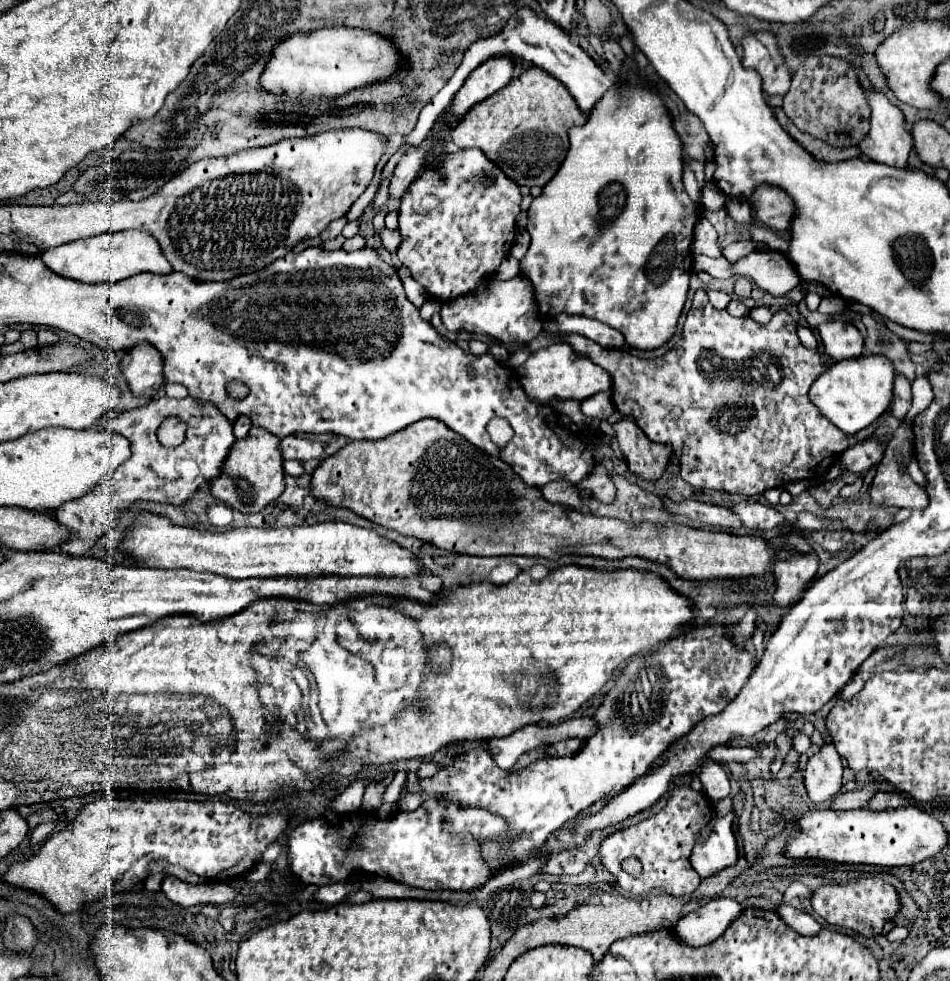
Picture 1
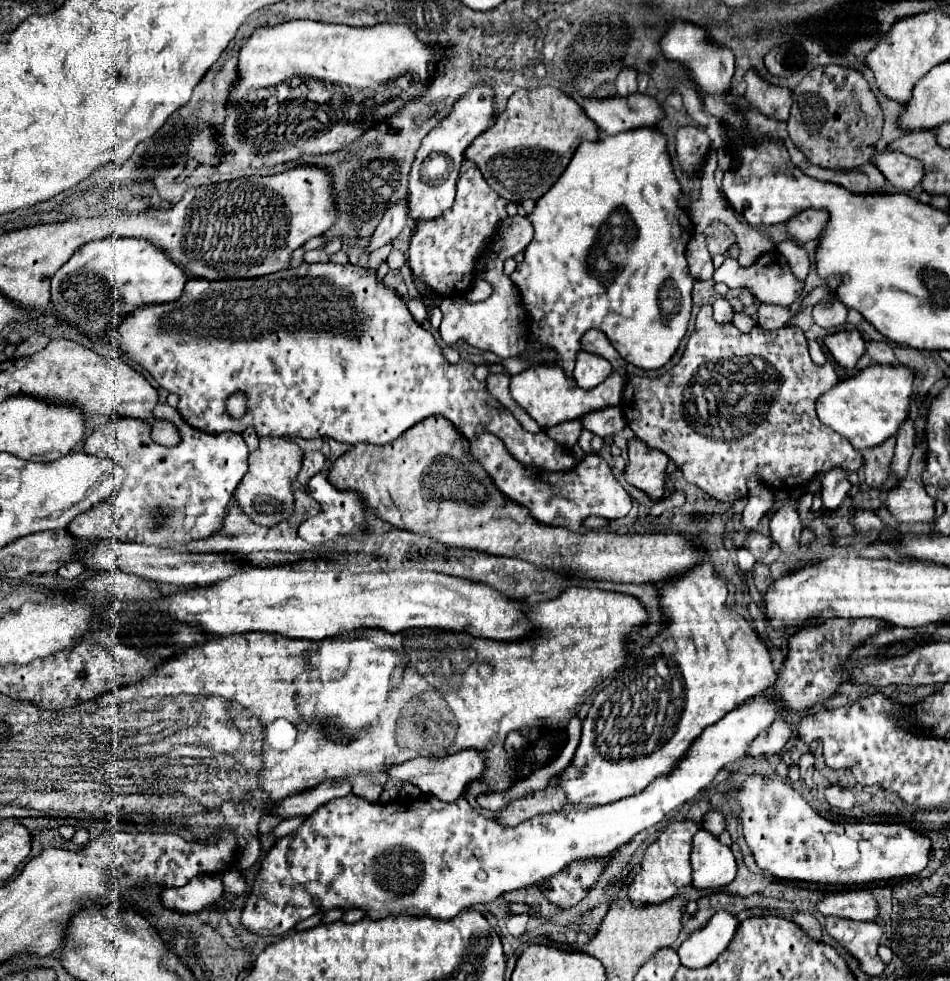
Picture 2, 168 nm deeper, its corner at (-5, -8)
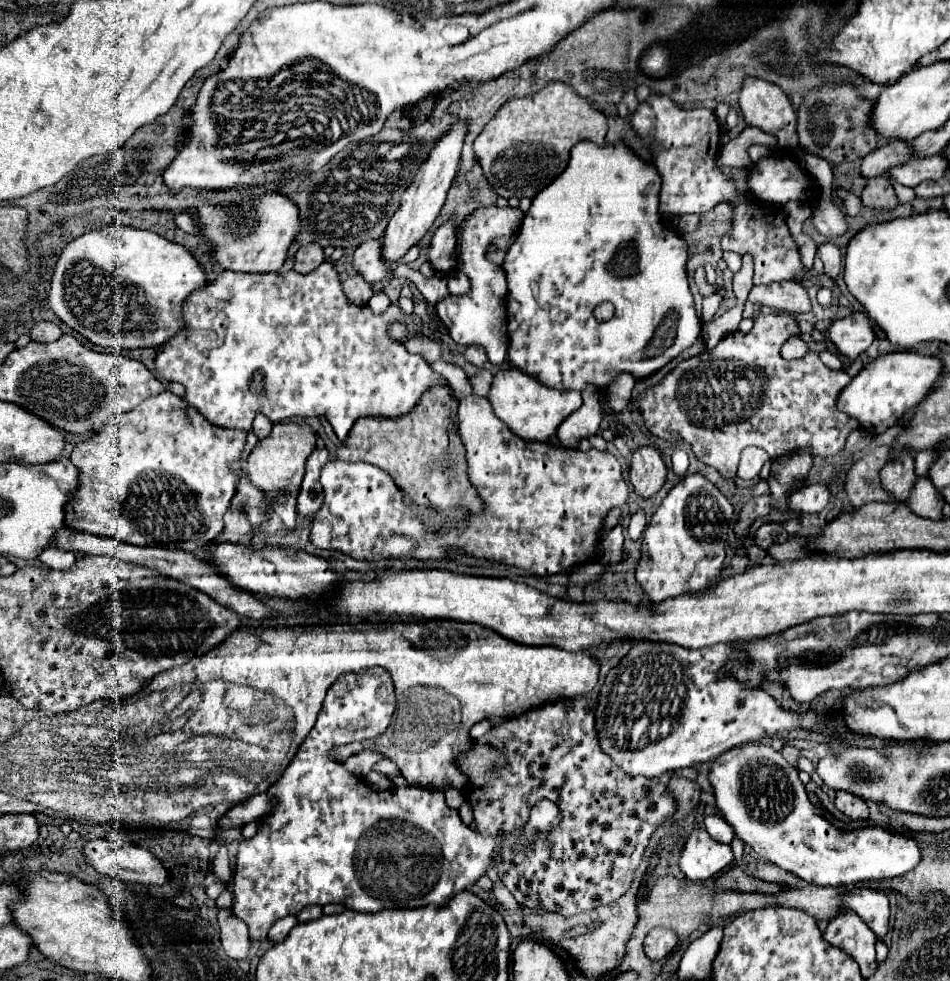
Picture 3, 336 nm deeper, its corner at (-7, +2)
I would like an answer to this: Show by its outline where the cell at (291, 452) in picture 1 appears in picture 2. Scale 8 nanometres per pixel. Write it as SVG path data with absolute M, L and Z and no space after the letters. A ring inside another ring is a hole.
M308 452L304 454L304 462L302 462L302 470L298 474L298 482L300 482L300 490L306 490L308 480L318 474L326 464L326 456L322 452Z

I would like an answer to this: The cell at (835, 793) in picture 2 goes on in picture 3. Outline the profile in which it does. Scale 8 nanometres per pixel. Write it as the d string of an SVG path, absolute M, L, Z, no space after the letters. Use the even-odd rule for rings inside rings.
M836 792L836 808L842 810L852 820L866 820L868 818L868 806L862 798L850 794L850 792Z

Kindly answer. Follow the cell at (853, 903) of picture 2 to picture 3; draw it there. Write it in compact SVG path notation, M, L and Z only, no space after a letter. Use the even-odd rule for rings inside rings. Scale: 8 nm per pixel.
M856 888L856 890L844 892L840 896L840 900L842 900L842 906L854 910L868 924L868 928L876 932L878 938L886 936L890 906L888 906L888 898L882 890Z

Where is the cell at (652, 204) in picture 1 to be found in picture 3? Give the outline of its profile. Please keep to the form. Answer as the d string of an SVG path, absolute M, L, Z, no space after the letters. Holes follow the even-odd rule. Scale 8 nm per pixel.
M582 140L572 148L570 162L562 176L548 184L538 196L534 196L532 206L526 212L526 222L522 222L522 228L516 236L516 242L510 246L508 256L504 260L504 270L506 270L506 280L508 280L508 336L510 336L510 348L508 348L508 360L518 366L522 372L528 372L542 380L542 384L552 386L552 388L570 388L570 390L584 390L584 384L598 384L600 388L606 388L614 380L618 372L630 372L634 378L644 378L658 368L666 366L672 358L676 358L684 348L688 348L696 338L698 338L698 318L694 310L694 298L688 286L686 278L686 262L688 262L688 246L684 238L680 238L674 230L666 228L660 216L660 188L662 188L662 178L658 170L640 160L634 150L630 150L624 142L616 144L606 144L598 146L590 140ZM602 302L612 302L614 304L614 318L606 322L596 322L592 320L592 310L602 304Z

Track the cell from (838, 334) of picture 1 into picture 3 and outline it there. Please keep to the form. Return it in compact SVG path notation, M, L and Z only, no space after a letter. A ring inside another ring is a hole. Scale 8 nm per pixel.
M854 312L848 318L834 320L828 330L828 336L836 344L838 352L850 360L860 356L876 338L864 312Z

